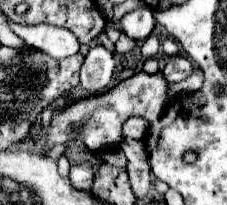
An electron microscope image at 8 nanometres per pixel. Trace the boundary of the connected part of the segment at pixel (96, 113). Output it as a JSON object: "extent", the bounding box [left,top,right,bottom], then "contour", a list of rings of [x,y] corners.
{"extent":[37,72,169,152],"contour":[[[139,72],[131,78],[127,78],[125,82],[117,84],[115,88],[111,88],[105,94],[79,100],[79,102],[71,104],[69,108],[65,108],[63,112],[53,114],[49,134],[45,134],[43,128],[37,130],[39,142],[41,142],[41,146],[55,146],[55,144],[65,144],[69,140],[79,138],[93,152],[113,146],[113,144],[119,144],[121,142],[121,126],[127,118],[141,116],[147,120],[149,125],[161,118],[161,112],[167,104],[167,92],[169,92],[169,82],[165,80],[163,74]]]}

